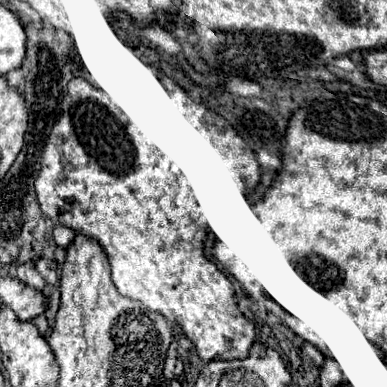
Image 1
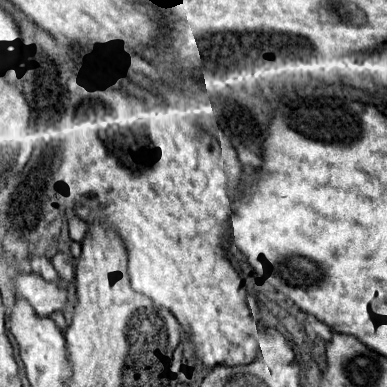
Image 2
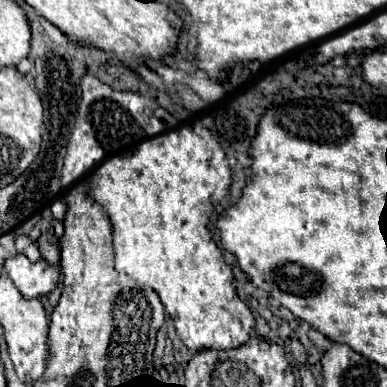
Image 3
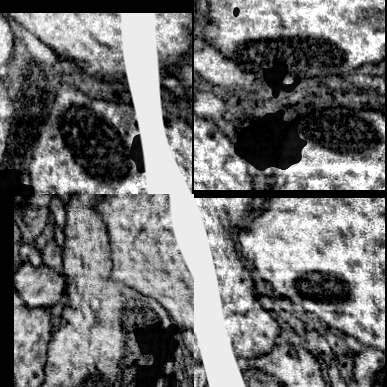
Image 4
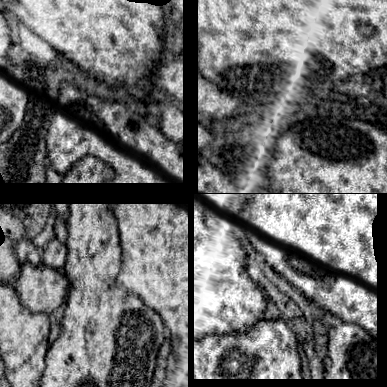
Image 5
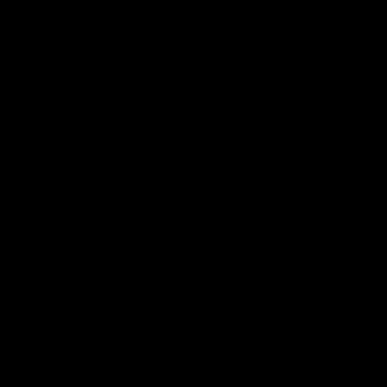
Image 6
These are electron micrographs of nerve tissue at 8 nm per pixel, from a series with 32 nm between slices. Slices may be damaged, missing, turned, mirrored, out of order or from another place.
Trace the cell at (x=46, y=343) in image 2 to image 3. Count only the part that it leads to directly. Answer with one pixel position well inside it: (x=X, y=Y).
(x=26, y=329)

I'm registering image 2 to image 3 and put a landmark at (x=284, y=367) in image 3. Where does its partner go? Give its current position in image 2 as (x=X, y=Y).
(x=291, y=359)

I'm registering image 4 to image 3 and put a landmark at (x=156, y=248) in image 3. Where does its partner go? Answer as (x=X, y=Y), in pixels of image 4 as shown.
(x=150, y=261)

